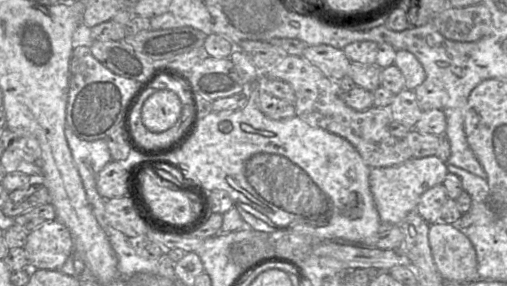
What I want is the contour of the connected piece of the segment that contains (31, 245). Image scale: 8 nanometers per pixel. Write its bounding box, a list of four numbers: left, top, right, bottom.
[23,220,74,270]

